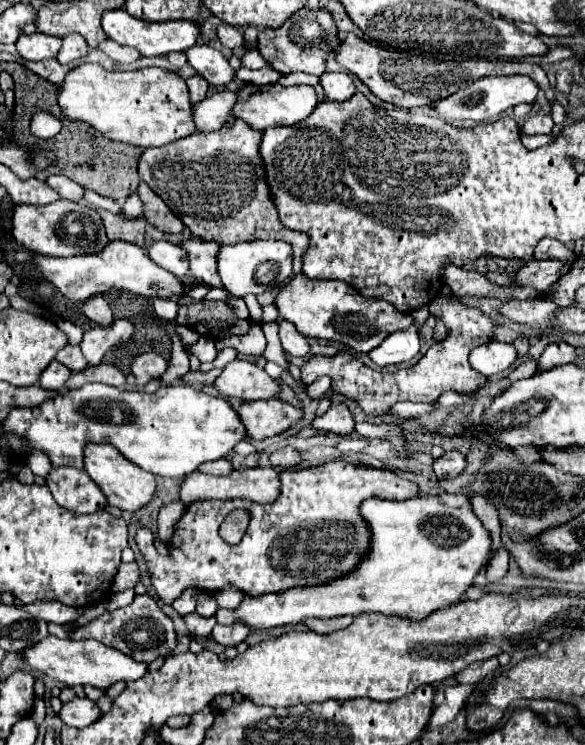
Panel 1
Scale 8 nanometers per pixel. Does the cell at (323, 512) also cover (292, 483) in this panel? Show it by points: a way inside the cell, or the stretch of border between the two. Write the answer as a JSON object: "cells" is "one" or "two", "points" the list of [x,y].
{"cells":"one","points":[[300,491]]}

